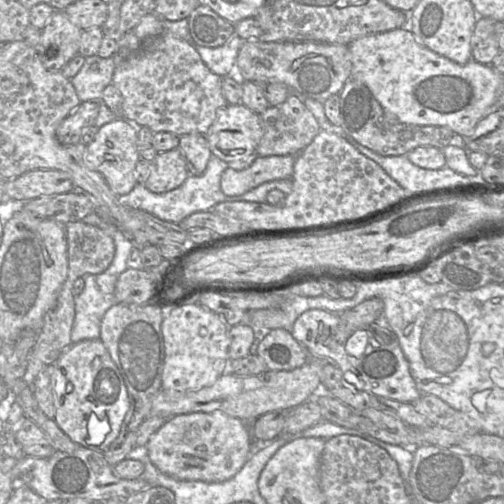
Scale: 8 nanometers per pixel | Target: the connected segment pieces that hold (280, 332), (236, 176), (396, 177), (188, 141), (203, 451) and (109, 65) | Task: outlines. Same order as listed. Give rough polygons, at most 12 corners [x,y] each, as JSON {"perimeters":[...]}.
{"perimeters":[[[274,329],[257,354],[270,371],[305,365],[309,354],[285,329]],[[296,155],[258,156],[242,171],[221,177],[226,196],[274,180],[291,179]],[[350,144],[410,192],[485,182],[444,166],[428,170],[407,155],[382,156]],[[205,135],[180,136],[189,175],[201,176],[212,157]],[[222,411],[168,418],[145,445],[183,481],[223,482],[251,429]],[[113,57],[85,58],[70,80],[80,103],[102,101]]]}

